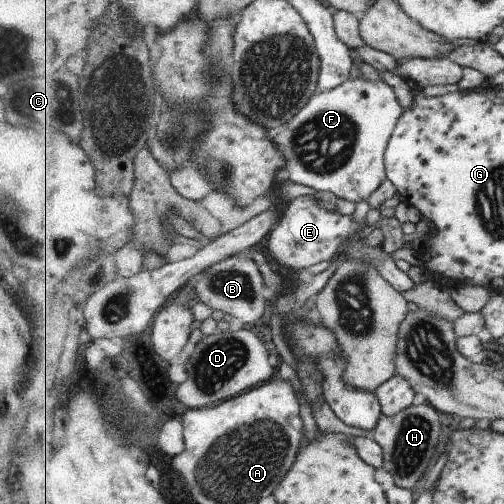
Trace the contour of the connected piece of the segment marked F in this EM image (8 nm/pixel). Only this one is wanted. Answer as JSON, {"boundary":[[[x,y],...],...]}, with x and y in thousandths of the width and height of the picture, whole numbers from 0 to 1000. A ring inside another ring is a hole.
{"boundary":[[[696,153],[683,169],[661,179],[625,185],[593,230],[585,230],[585,238],[577,238],[577,246],[569,246],[569,254],[542,274],[571,317],[563,337],[571,341],[573,359],[631,379],[659,381],[698,403],[728,397],[770,355],[766,298],[804,220],[782,175],[760,159],[730,161],[720,153]]]}

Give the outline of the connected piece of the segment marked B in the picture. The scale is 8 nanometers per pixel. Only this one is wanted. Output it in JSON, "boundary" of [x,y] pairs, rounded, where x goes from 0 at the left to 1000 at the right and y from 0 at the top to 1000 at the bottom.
{"boundary":[[[462,506],[433,522],[423,522],[423,528],[395,542],[385,554],[389,556],[385,579],[393,585],[395,597],[417,607],[427,621],[458,623],[462,629],[474,631],[484,643],[496,641],[496,645],[522,627],[526,589],[518,587],[516,577],[526,575],[528,558],[516,538],[512,514],[478,512],[478,508]]]}

